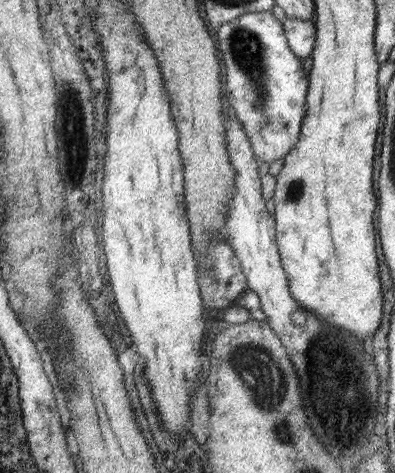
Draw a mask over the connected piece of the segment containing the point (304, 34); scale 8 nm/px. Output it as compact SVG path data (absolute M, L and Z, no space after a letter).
M286 18L283 23L290 49L302 60L311 55L315 44L316 28L312 20Z

